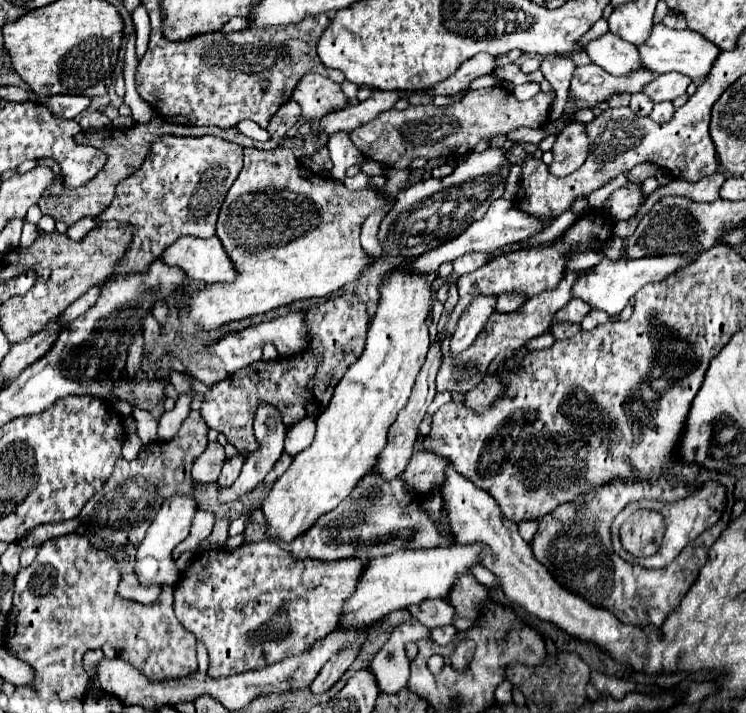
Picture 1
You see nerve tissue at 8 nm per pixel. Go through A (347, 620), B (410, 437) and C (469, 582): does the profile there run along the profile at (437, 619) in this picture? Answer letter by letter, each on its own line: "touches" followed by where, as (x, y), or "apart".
A: touches (424, 599)
B: apart
C: touches (453, 609)

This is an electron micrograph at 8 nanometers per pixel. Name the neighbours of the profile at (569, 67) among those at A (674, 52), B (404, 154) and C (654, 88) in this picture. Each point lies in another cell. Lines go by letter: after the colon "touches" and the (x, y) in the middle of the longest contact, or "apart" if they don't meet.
A: apart
B: touches (551, 105)
C: apart

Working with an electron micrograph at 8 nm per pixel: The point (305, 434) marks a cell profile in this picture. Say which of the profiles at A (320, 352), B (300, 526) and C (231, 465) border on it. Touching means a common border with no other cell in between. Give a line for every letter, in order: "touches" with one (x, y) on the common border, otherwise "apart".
A: touches (301, 418)
B: touches (312, 440)
C: apart

